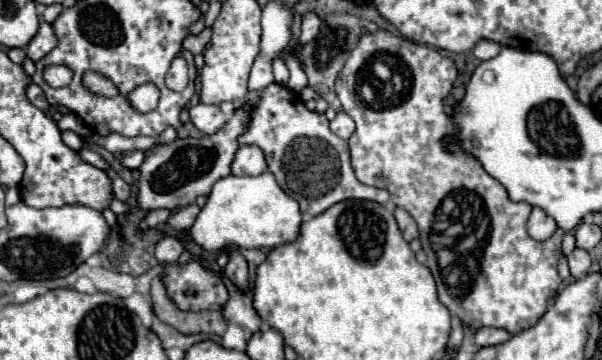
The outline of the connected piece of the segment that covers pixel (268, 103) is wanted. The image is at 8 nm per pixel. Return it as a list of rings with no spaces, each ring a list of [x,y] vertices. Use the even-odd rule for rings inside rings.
[[[271,83],[261,91],[261,97],[253,105],[247,131],[237,141],[241,145],[257,145],[265,153],[269,171],[275,175],[279,187],[299,203],[303,217],[315,217],[345,199],[389,201],[385,189],[363,185],[355,177],[349,145],[329,129],[329,119],[323,113],[309,111],[285,85]]]

